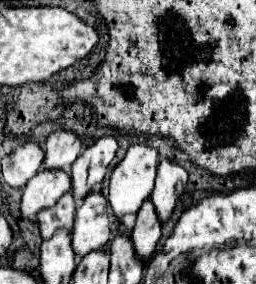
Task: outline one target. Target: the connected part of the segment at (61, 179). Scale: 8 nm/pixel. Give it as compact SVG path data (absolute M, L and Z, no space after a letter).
M40 170L28 180L20 212L24 220L36 220L42 210L48 210L70 190L70 176L66 172L44 172Z

